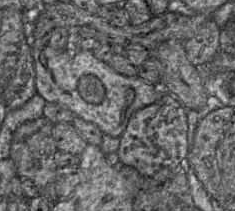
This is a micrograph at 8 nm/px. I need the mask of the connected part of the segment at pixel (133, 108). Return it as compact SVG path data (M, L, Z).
M31 45L35 67L35 87L46 102L60 104L75 116L97 125L103 134L121 137L131 116L158 101L168 93L162 83L151 84L140 78L117 73L108 63L99 60L92 51L81 50L70 56L66 50Z

